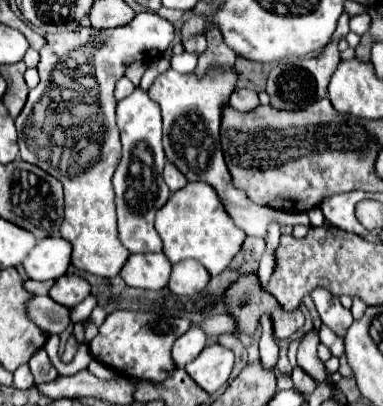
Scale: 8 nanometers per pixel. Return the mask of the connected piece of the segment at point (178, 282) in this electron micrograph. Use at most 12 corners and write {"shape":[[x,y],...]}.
{"shape":[[198,260],[172,266],[168,288],[178,296],[202,292],[210,274]]}

